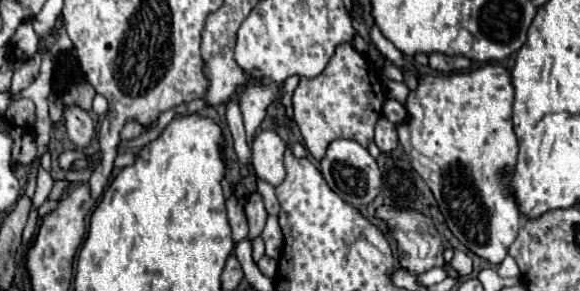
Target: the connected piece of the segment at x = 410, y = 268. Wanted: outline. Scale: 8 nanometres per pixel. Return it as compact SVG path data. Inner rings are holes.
M380 207L376 211L376 215L380 219L388 221L390 233L398 241L398 263L400 263L402 269L406 269L408 273L422 275L422 273L430 271L432 267L444 263L442 237L438 235L432 219L428 219L428 217L424 217L416 211L392 211L392 207Z

